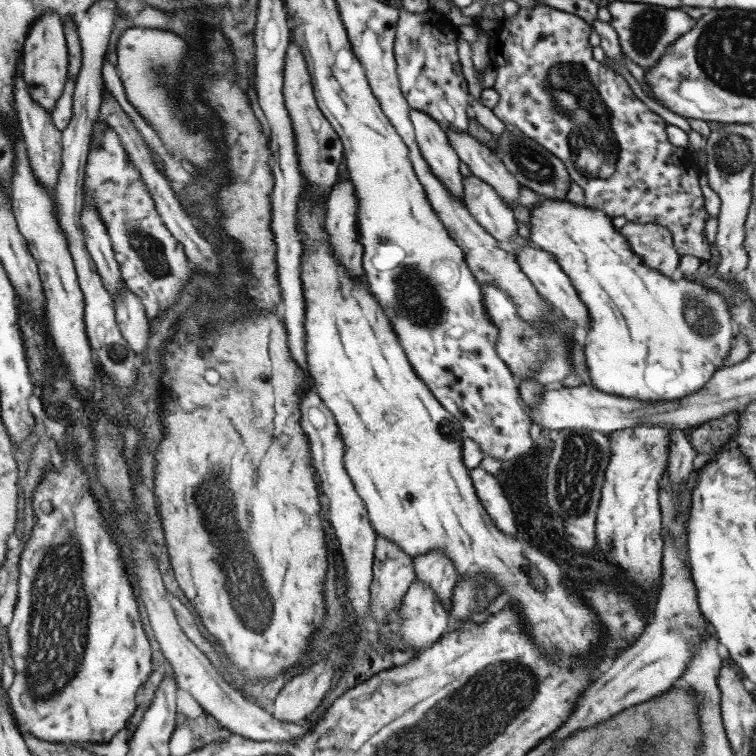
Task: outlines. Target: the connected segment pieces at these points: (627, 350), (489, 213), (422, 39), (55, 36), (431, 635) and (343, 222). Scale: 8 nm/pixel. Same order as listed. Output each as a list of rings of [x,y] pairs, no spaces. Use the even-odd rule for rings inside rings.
[[[548,198],[540,201],[536,207],[530,209],[530,238],[536,246],[540,246],[543,251],[552,253],[555,256],[558,264],[562,267],[562,271],[570,277],[572,285],[576,288],[576,292],[580,295],[582,302],[588,308],[590,314],[590,326],[586,336],[584,352],[586,354],[586,366],[588,366],[588,375],[590,376],[590,384],[592,384],[600,392],[612,394],[612,396],[622,396],[622,398],[630,398],[632,400],[640,400],[640,402],[674,402],[698,392],[700,388],[712,378],[714,372],[720,369],[724,360],[728,358],[730,348],[732,348],[733,330],[735,328],[732,320],[732,315],[729,309],[729,298],[722,296],[718,291],[710,289],[708,285],[703,284],[703,278],[698,277],[682,277],[674,279],[662,275],[655,268],[650,268],[640,255],[634,253],[630,249],[629,242],[622,233],[612,225],[610,218],[604,211],[587,207],[580,203],[570,203],[564,199]]]
[[[464,175],[463,188],[463,204],[470,214],[498,241],[498,247],[518,258],[520,246],[514,242],[518,226],[513,210],[502,201],[494,187],[477,176]]]
[[[404,8],[400,10],[400,17],[396,28],[396,34],[393,44],[393,52],[396,62],[396,70],[399,80],[399,86],[402,94],[406,97],[411,109],[426,112],[428,116],[432,116],[442,127],[453,128],[455,132],[467,131],[469,126],[469,117],[471,109],[468,93],[468,83],[462,73],[462,66],[459,60],[457,47],[459,27],[454,26],[446,16],[440,12],[432,10],[432,12],[424,12],[413,14],[407,12]],[[418,41],[418,47],[412,47],[412,42]]]
[[[58,14],[40,16],[29,27],[22,50],[24,56],[22,75],[24,75],[26,87],[32,95],[32,99],[42,105],[50,114],[52,114],[56,101],[62,96],[68,77],[69,53],[64,28],[62,18]]]
[[[418,577],[412,581],[412,585],[406,591],[398,610],[401,610],[402,614],[402,624],[398,624],[398,635],[402,637],[402,650],[411,650],[413,656],[418,656],[420,649],[422,652],[423,648],[432,646],[451,629],[452,618],[449,612],[443,607],[440,599],[436,597],[434,589],[426,583],[422,583]]]
[[[348,174],[340,177],[334,183],[334,189],[328,193],[326,202],[326,231],[330,233],[328,241],[332,243],[334,255],[338,257],[338,264],[342,263],[343,267],[350,273],[350,277],[354,277],[354,281],[364,281],[365,273],[362,267],[363,246],[360,243],[360,235],[358,234],[358,197],[354,191],[354,185],[350,181]]]

